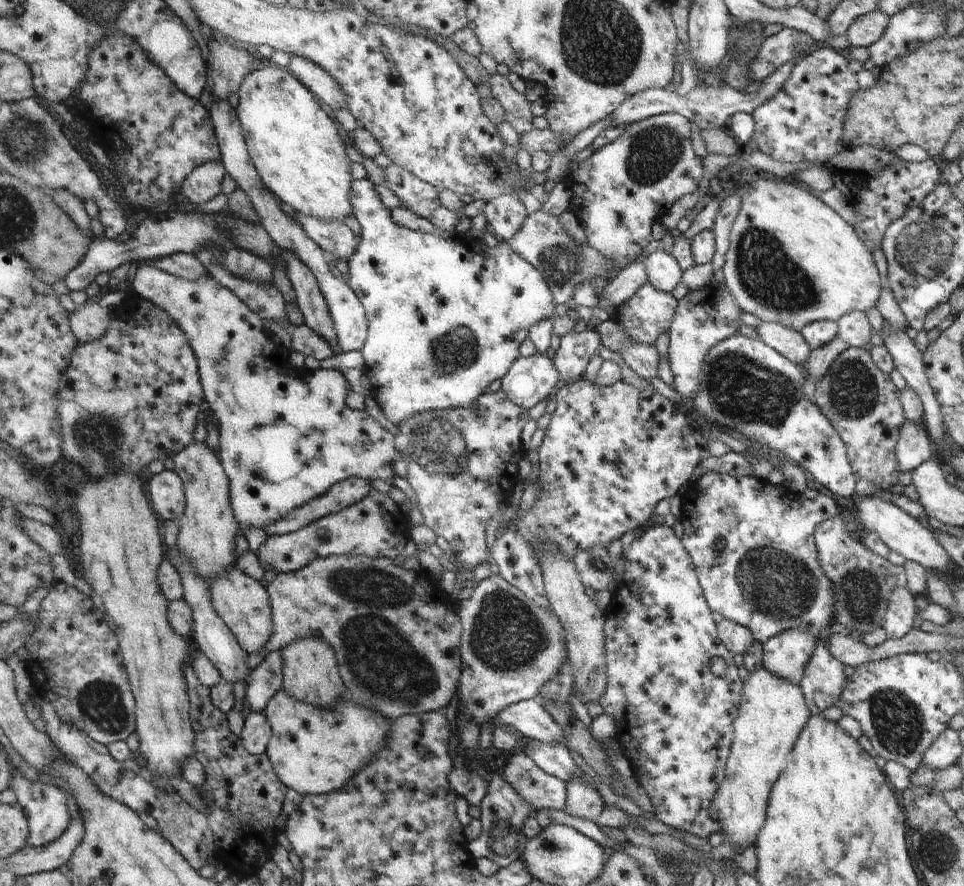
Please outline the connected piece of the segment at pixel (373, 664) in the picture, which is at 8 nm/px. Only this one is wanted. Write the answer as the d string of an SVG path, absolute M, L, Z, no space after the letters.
M358 554L335 555L315 559L305 566L305 568L295 572L278 573L267 587L270 597L272 598L271 603L274 618L273 636L271 636L267 648L263 648L259 654L249 654L247 662L249 662L251 669L254 669L271 651L279 651L284 649L287 645L296 643L301 639L319 637L320 639L325 639L336 650L336 659L339 662L340 673L344 679L347 694L350 696L350 699L355 703L359 703L362 707L368 707L371 708L371 711L377 711L388 719L394 721L405 715L425 714L433 711L442 712L451 704L451 700L453 700L455 696L458 696L458 687L460 686L460 678L462 670L464 669L464 661L460 651L460 644L464 634L461 617L457 616L457 614L439 598L439 594L437 594L437 590L435 590L435 584L431 584L427 578L425 578L425 586L421 584L419 572L397 566L397 564L393 562L393 559L387 557L373 558Z

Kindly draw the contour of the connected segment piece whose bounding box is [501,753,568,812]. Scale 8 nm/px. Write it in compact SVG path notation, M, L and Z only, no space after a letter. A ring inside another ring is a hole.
M527 753L509 757L501 772L504 779L514 786L519 796L533 807L533 811L541 809L563 811L567 805L568 783L541 770Z

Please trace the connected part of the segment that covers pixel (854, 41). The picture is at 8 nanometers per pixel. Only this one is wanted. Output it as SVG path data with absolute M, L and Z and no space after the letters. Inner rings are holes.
M879 10L854 18L845 32L849 44L864 47L873 44L883 34L888 18Z

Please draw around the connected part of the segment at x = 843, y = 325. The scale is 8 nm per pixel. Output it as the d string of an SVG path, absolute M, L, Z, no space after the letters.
M849 311L842 314L837 320L836 335L848 344L849 347L867 348L871 327L867 317L861 311Z

